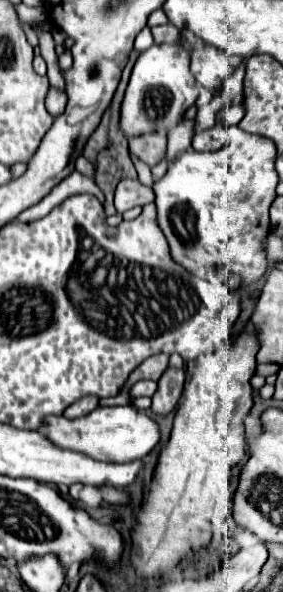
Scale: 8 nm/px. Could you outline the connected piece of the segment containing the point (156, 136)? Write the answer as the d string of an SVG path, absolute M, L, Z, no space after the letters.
M157 131L157 133L149 133L149 135L129 139L129 153L139 157L149 167L157 165L165 157L165 151L167 151L165 131Z

